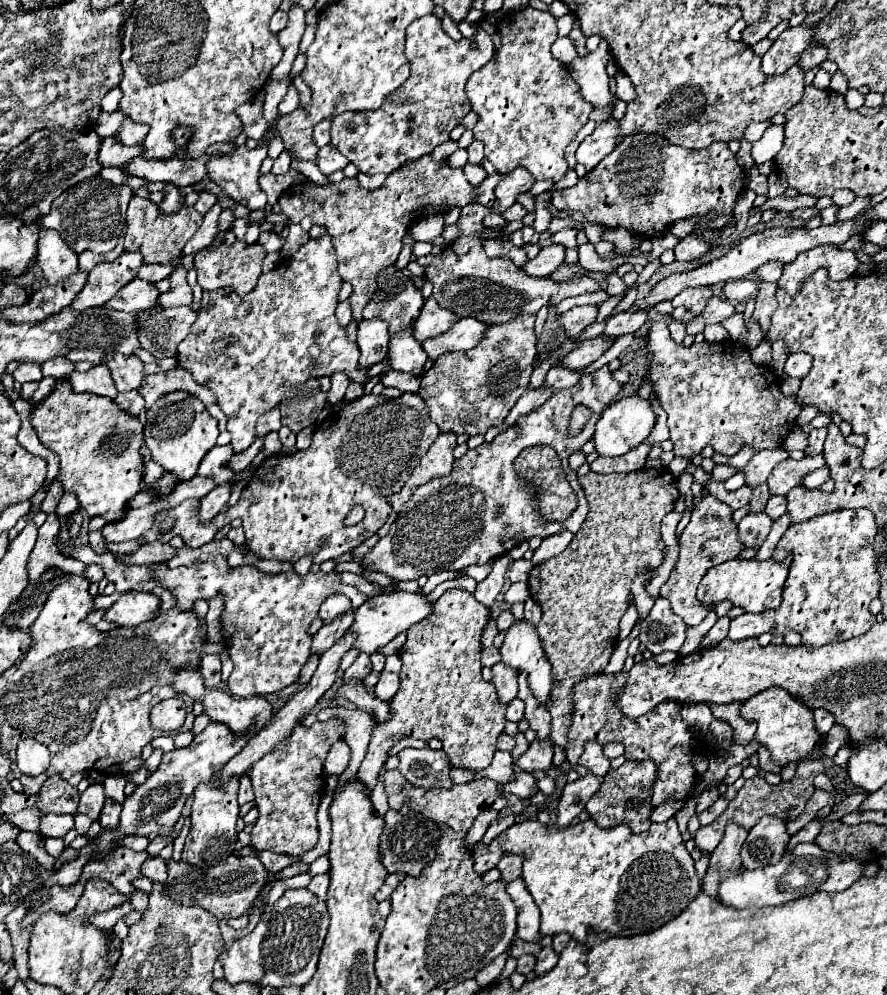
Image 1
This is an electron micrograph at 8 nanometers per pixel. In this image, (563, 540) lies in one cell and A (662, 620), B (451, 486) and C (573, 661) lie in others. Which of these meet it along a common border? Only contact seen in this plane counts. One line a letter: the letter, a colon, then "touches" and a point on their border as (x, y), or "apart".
A: apart
B: touches (559, 531)
C: touches (557, 554)

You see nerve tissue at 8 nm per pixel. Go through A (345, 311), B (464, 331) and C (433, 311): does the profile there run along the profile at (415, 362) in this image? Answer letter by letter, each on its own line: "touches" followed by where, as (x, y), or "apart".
A: apart
B: touches (425, 350)
C: touches (415, 336)

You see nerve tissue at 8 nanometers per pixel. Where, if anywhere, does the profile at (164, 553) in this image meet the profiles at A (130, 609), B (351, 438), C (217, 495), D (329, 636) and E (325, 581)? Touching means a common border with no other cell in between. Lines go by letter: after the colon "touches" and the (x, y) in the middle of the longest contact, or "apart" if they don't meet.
A: apart
B: touches (156, 540)
C: apart
D: apart
E: touches (137, 564)

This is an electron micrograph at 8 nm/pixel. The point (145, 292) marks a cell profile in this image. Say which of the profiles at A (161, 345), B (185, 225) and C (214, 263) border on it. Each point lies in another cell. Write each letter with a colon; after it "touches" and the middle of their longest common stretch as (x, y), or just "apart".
A: touches (145, 309)
B: apart
C: apart

